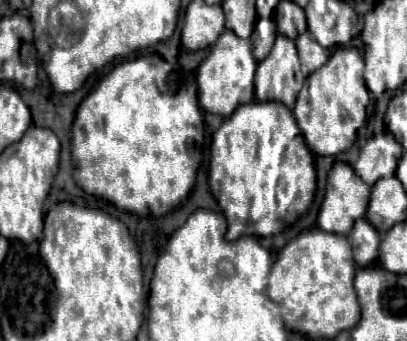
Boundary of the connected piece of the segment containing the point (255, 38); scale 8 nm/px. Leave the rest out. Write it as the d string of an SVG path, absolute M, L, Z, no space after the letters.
M260 18L258 24L256 24L256 28L254 28L254 32L252 32L252 36L250 36L252 54L254 54L254 58L258 62L268 56L272 44L274 44L274 38L276 38L276 26L274 26L274 22Z

